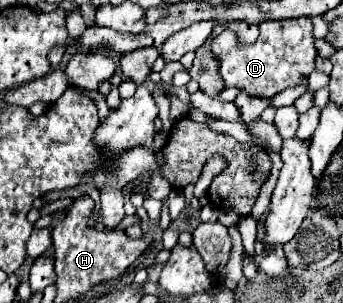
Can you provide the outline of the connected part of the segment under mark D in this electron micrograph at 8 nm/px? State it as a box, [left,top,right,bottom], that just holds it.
[212,18,314,98]

